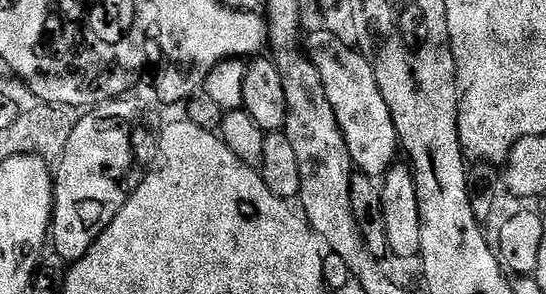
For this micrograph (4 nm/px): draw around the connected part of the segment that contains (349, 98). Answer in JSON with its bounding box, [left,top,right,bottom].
[305,32,401,178]

